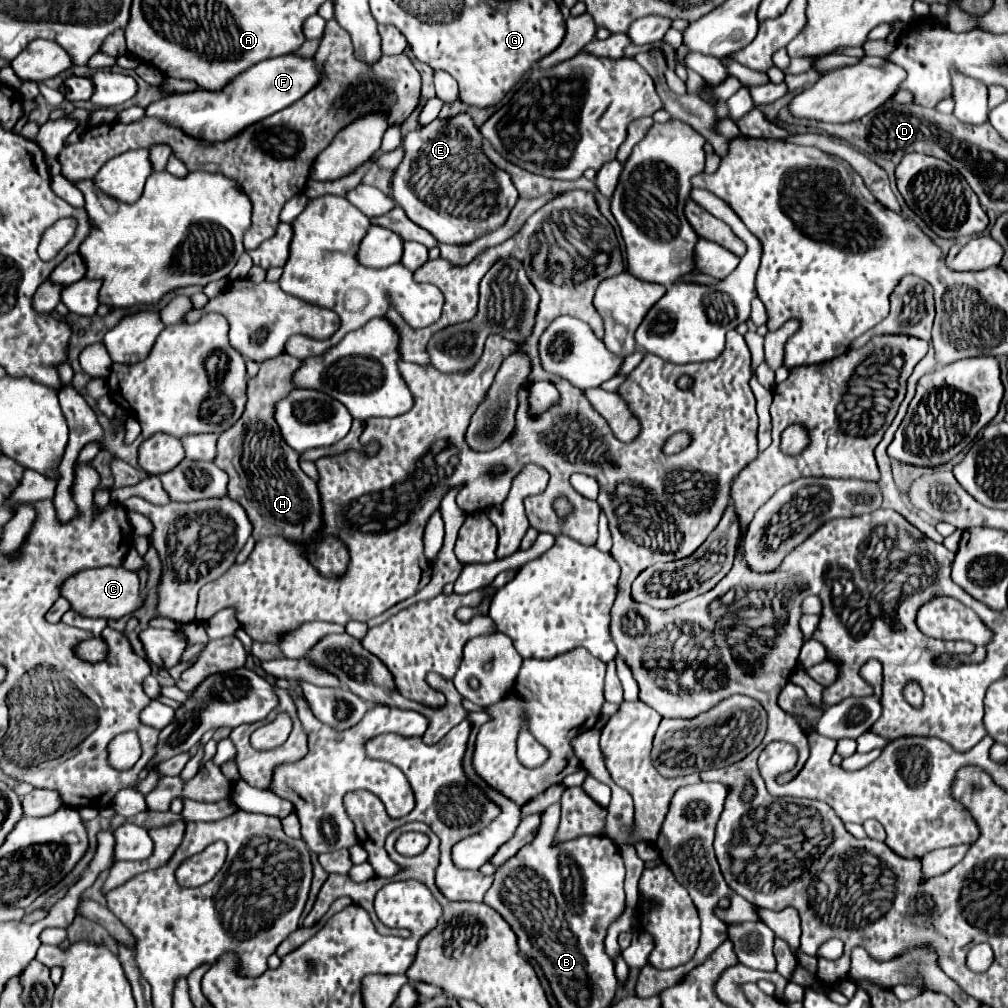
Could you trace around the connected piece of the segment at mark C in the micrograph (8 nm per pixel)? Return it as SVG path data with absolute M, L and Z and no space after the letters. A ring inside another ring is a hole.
M122 566L112 568L88 568L78 572L78 576L72 576L70 580L66 580L66 584L62 584L62 598L70 600L72 610L80 612L82 616L90 616L90 618L114 618L120 620L124 616L132 616L142 604L144 598L140 594L140 580L136 572L130 572Z

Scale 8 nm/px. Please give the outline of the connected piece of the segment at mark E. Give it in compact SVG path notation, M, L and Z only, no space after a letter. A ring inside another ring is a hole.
M458 114L448 120L436 118L430 124L408 132L402 140L402 148L404 158L392 176L392 196L396 204L404 208L406 216L424 230L428 230L438 242L468 244L470 240L476 240L478 236L506 222L510 208L514 208L518 200L518 190L512 184L510 174L498 170L482 152L482 134L474 124L472 116Z

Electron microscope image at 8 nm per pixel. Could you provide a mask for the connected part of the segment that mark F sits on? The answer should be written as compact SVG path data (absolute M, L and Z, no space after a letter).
M284 54L278 58L264 60L254 68L248 68L246 72L242 72L242 76L236 76L230 84L226 84L222 92L194 90L188 94L172 94L168 98L162 98L160 102L150 104L144 112L146 116L162 116L166 122L186 128L186 132L190 132L190 136L194 138L228 140L230 136L236 136L242 128L258 122L260 118L272 116L274 112L294 104L316 84L318 70L314 58Z

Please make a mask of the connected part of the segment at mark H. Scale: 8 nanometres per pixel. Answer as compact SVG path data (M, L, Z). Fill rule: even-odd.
M282 354L278 360L260 364L258 376L248 380L248 404L242 418L218 438L218 460L214 464L230 476L228 496L236 502L240 500L240 506L246 510L254 526L254 540L260 540L268 534L280 534L294 542L308 544L314 568L318 568L322 576L340 576L346 570L346 546L338 538L316 540L320 538L322 528L320 494L316 482L300 470L300 454L284 442L274 420L276 404L284 400L290 390L294 390L292 374L300 366L302 360L290 354Z

